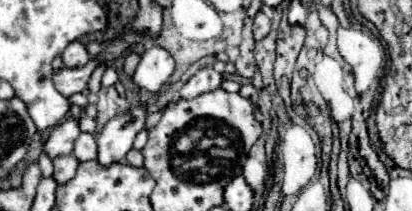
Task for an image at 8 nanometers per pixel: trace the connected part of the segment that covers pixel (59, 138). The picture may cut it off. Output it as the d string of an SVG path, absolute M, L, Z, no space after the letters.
M65 120L59 126L53 128L53 132L49 134L49 138L43 144L43 154L47 154L51 160L57 156L67 156L73 150L73 142L79 136L79 126L77 120Z

